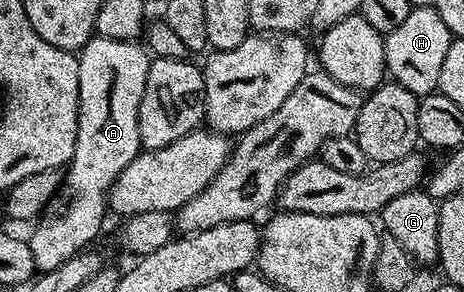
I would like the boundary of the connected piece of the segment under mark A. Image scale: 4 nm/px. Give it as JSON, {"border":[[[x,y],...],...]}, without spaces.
{"border":[[[94,35],[80,49],[79,62],[79,110],[77,111],[77,137],[75,138],[75,154],[67,165],[63,176],[64,195],[73,196],[58,212],[50,211],[49,224],[38,223],[33,236],[28,237],[31,254],[35,254],[35,266],[38,273],[55,270],[55,266],[63,266],[73,256],[86,251],[89,244],[101,232],[101,223],[107,212],[107,197],[113,184],[123,170],[142,151],[139,138],[139,102],[143,98],[143,90],[147,82],[147,70],[151,59],[150,53],[140,43],[132,40],[116,40],[106,36]]]}

